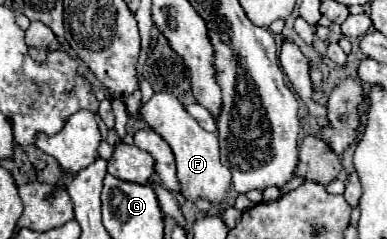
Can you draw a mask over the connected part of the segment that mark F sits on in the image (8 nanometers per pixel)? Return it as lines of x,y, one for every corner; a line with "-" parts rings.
155,93
143,107
141,107
143,121
161,135
167,145
171,147
175,161
177,161
177,177
181,183
183,197
189,201
197,201
199,197
221,203
227,195
227,187
231,183
231,171
219,161
219,145
217,135
205,131
183,107
183,103
169,93

